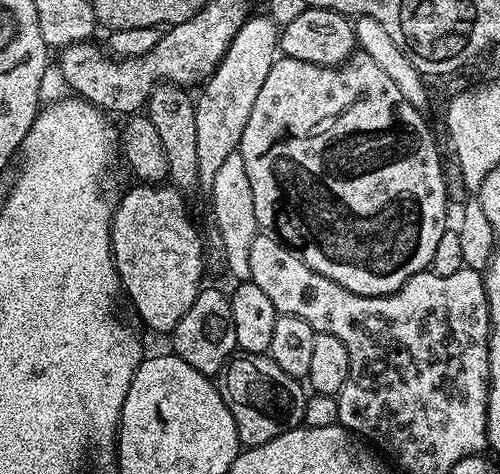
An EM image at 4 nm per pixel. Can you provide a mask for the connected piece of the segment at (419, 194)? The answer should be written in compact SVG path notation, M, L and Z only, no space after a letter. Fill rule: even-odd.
M354 54L347 63L336 68L315 66L311 62L299 62L295 58L281 56L271 66L271 74L263 82L263 90L255 98L251 118L243 126L243 138L239 149L243 166L247 166L247 182L251 182L251 200L255 202L257 227L262 233L274 236L281 245L291 249L311 270L339 282L347 290L360 296L392 296L415 274L426 271L435 258L435 246L447 231L445 211L449 208L449 196L445 193L445 172L441 169L441 152L437 140L424 120L422 109L411 106L403 94L364 54Z

